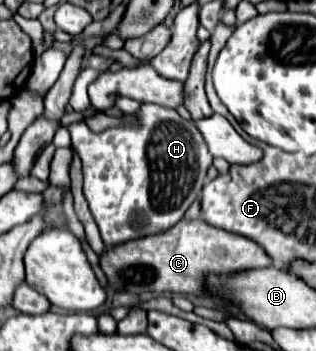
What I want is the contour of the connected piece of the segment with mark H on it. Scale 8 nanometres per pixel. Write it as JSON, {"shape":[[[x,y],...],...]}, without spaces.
{"shape":[[[143,104],[137,118],[137,128],[117,126],[101,134],[93,134],[85,122],[67,126],[83,162],[83,194],[105,246],[175,226],[199,196],[213,160],[195,122],[181,118],[177,110]]]}

